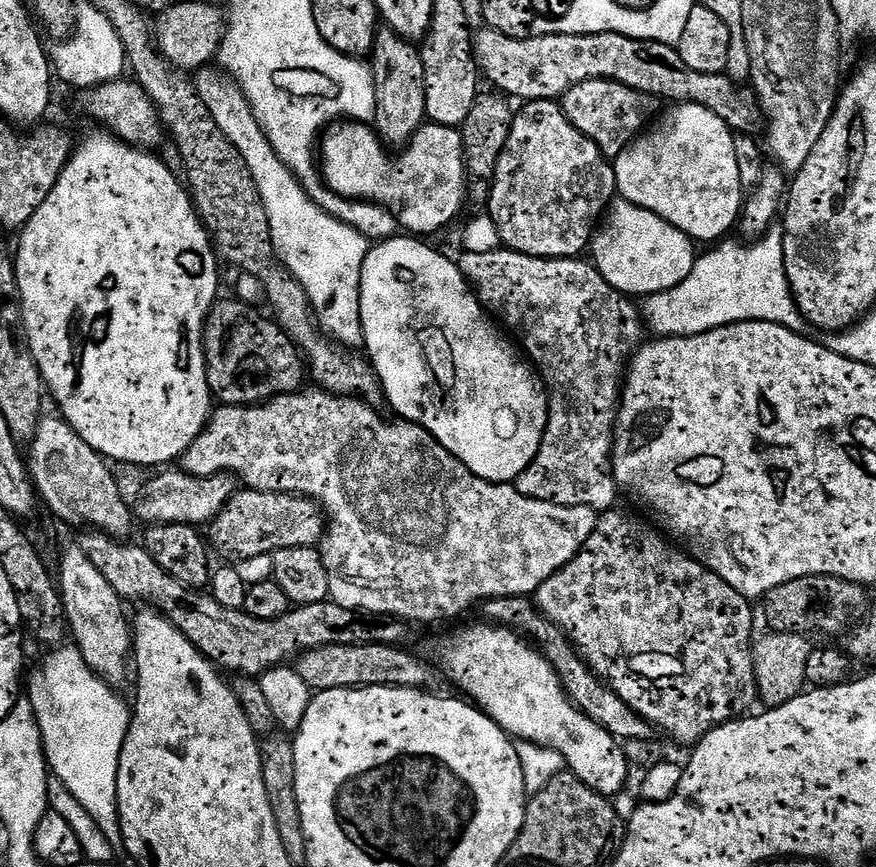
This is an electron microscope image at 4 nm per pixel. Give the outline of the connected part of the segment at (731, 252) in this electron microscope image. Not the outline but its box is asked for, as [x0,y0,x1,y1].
[651,230,802,337]

